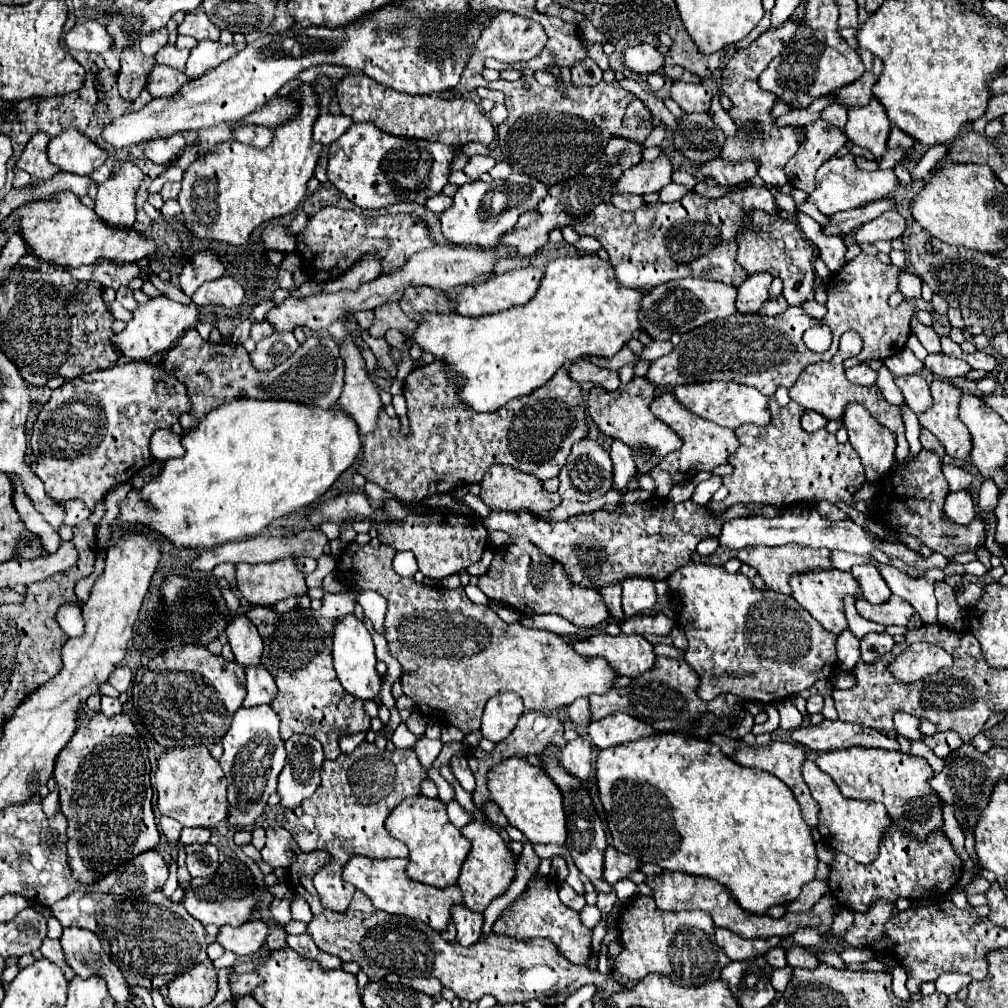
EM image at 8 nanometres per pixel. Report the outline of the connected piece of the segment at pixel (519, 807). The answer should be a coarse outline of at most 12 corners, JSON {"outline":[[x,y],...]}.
{"outline":[[510,757],[488,773],[492,801],[530,843],[564,845],[560,789]]}

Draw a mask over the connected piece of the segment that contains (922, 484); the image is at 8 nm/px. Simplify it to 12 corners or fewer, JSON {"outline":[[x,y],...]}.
{"outline":[[942,459],[896,463],[874,517],[944,557],[978,549],[984,525],[942,513]]}

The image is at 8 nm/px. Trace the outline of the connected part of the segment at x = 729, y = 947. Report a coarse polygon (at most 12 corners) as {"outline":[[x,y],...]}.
{"outline":[[716,929],[716,941],[732,961],[760,957],[782,939],[744,939]]}

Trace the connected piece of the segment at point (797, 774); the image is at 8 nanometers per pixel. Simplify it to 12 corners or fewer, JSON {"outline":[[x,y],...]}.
{"outline":[[784,741],[742,747],[744,767],[768,771],[792,789],[806,823],[816,827],[820,807],[802,779],[802,745]]}

